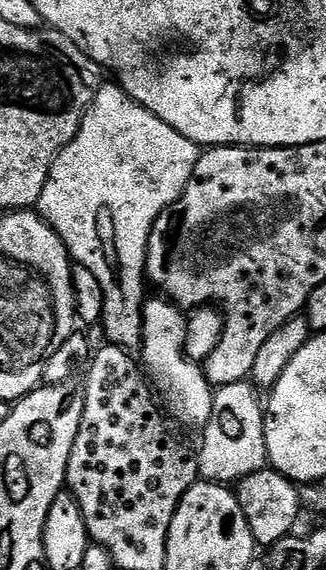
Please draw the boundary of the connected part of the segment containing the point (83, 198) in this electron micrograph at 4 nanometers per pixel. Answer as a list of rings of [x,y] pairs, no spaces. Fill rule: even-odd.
[[[103,85],[98,90],[97,97],[94,98],[92,105],[86,111],[86,116],[82,118],[82,127],[76,133],[76,137],[72,137],[72,141],[66,147],[63,147],[62,152],[55,157],[54,164],[52,164],[48,173],[48,181],[44,185],[44,193],[40,197],[36,210],[46,220],[46,224],[54,228],[55,233],[64,241],[71,260],[77,266],[88,269],[96,276],[96,281],[100,281],[100,289],[104,289],[104,313],[102,314],[100,327],[101,330],[106,330],[106,335],[110,338],[107,340],[116,347],[138,349],[142,346],[142,312],[144,300],[148,295],[146,293],[146,287],[148,288],[146,278],[146,246],[148,245],[148,237],[152,233],[154,223],[160,217],[160,213],[167,211],[184,193],[184,189],[196,169],[200,148],[198,144],[188,141],[188,137],[176,133],[176,129],[172,129],[160,117],[156,117],[149,106],[137,103],[128,94],[125,86],[113,86]]]

